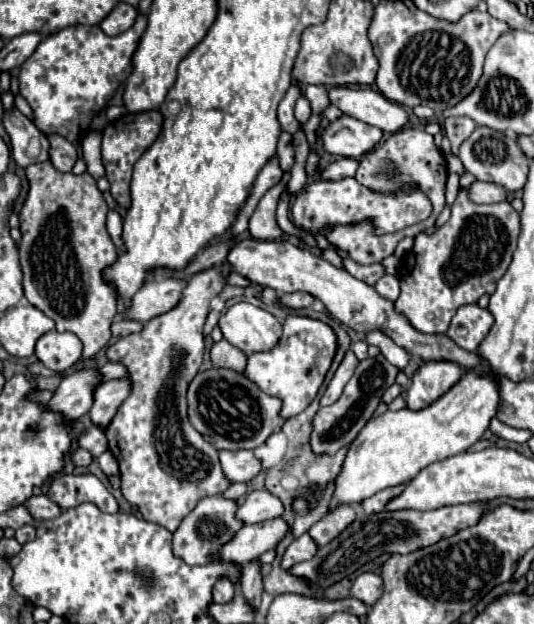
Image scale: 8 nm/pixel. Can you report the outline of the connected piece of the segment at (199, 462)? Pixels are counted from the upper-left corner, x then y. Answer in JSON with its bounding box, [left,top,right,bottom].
[106,263,228,533]

